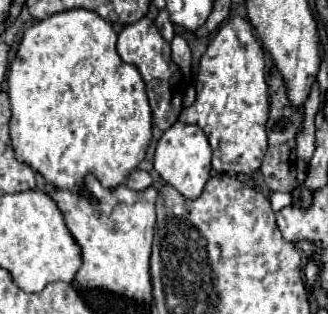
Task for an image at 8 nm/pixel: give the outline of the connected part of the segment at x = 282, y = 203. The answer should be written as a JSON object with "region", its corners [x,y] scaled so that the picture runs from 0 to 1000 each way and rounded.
{"region":[[[829,611],[823,637],[829,637],[829,669],[848,675],[848,669],[860,669],[860,662],[872,662],[872,656],[890,650],[896,618],[835,618],[835,611]]]}

